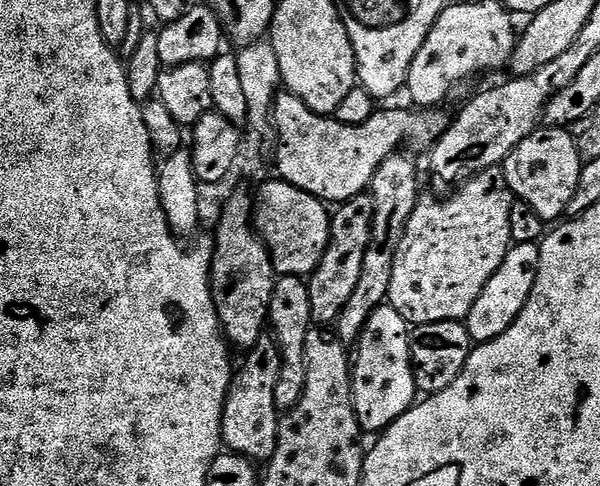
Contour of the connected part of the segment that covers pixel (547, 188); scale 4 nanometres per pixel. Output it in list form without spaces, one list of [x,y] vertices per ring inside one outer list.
[[[540,126],[514,146],[502,167],[513,197],[525,203],[540,220],[550,222],[559,221],[567,213],[570,198],[574,198],[574,190],[578,190],[582,161],[568,128]]]

